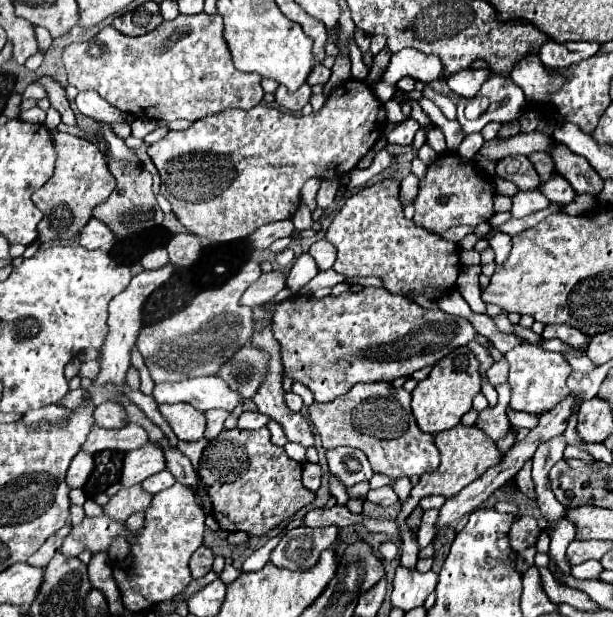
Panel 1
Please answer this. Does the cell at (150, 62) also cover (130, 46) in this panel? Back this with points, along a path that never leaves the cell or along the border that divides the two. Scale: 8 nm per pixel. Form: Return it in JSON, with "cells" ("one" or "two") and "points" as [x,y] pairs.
{"cells":"one","points":[[145,48]]}

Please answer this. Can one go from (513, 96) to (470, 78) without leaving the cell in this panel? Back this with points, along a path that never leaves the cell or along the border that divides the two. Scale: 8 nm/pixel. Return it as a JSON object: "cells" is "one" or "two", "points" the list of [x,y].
{"cells":"two","points":[[475,97],[475,95],[477,95],[477,93],[479,92],[479,89],[483,86],[483,83],[490,77],[490,74],[492,74]]}

